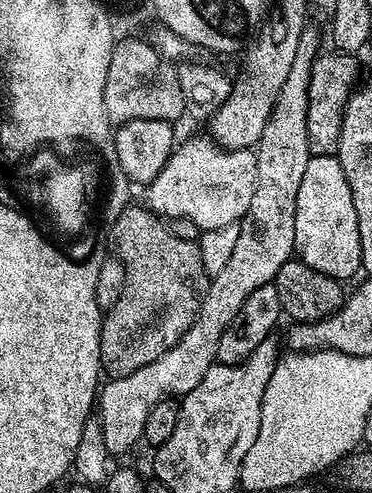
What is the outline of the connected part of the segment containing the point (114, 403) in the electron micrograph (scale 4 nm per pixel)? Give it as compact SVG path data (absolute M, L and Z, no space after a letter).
M308 27L300 35L296 59L292 59L292 71L288 71L288 79L278 92L270 121L256 146L256 191L238 225L240 239L236 239L236 247L224 271L210 278L210 286L206 288L196 319L188 331L180 335L178 342L160 355L160 359L152 359L152 363L140 367L140 371L132 371L132 375L111 377L101 386L96 398L96 420L100 423L104 447L111 455L126 453L142 441L148 411L152 411L156 403L181 399L196 387L196 383L200 383L200 379L204 379L204 371L211 369L218 360L216 347L220 335L224 335L224 327L232 323L236 311L244 307L244 299L248 299L256 287L271 284L276 271L295 256L296 195L300 195L300 182L304 180L304 170L312 156L308 135L310 72L319 52L318 33L314 27Z

